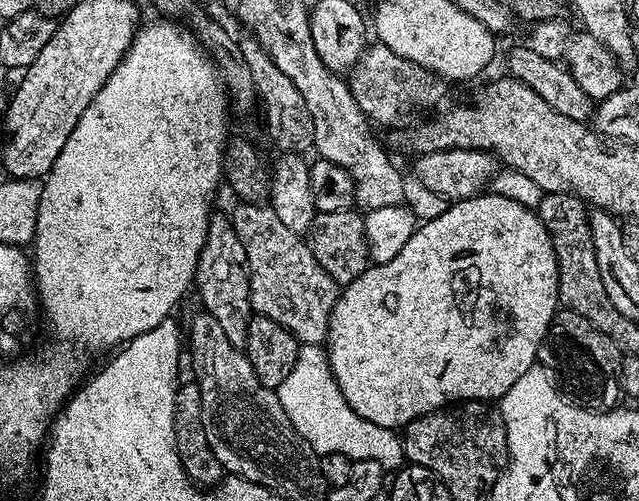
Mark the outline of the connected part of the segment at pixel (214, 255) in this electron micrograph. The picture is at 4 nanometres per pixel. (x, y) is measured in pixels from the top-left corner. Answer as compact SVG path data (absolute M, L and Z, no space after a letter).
M214 213L209 220L209 235L203 244L203 252L199 252L195 294L201 297L204 313L215 316L219 320L219 328L223 328L227 340L231 344L244 347L247 340L247 324L251 317L249 304L249 261L247 252L239 240L233 227L233 219L228 213Z

